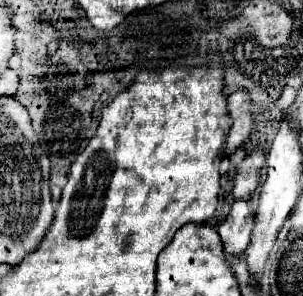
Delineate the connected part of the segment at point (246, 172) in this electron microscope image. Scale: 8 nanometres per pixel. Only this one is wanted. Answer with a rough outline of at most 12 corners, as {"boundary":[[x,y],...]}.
{"boundary":[[256,145],[234,177],[234,197],[254,193],[260,169],[266,163],[262,145]]}

